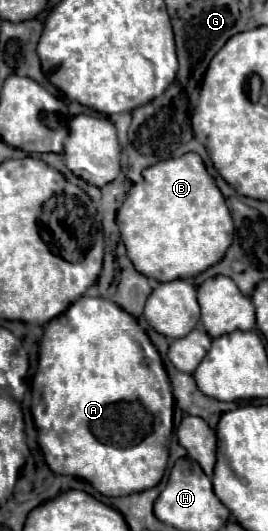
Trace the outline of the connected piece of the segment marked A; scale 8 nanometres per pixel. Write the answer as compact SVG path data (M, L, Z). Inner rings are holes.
M81 296L61 316L53 318L45 326L45 332L43 332L41 344L39 344L39 362L33 380L32 401L42 401L33 404L32 414L37 429L39 446L43 450L45 462L49 464L49 468L53 472L57 472L57 474L69 474L69 476L79 476L79 478L91 482L93 488L97 492L105 494L105 496L129 496L133 492L143 492L143 490L149 490L149 488L157 486L159 480L163 478L165 468L167 468L167 458L169 458L167 438L174 431L173 411L175 403L172 388L157 349L137 319L131 316L131 314L127 314L121 306L117 306L117 304L109 302L109 300L103 300L103 298Z

